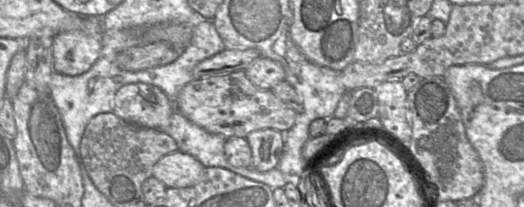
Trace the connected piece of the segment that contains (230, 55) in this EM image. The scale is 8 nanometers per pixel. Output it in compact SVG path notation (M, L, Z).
M225 48L216 55L199 62L193 69L193 79L216 76L238 70L245 70L261 55L258 50Z

